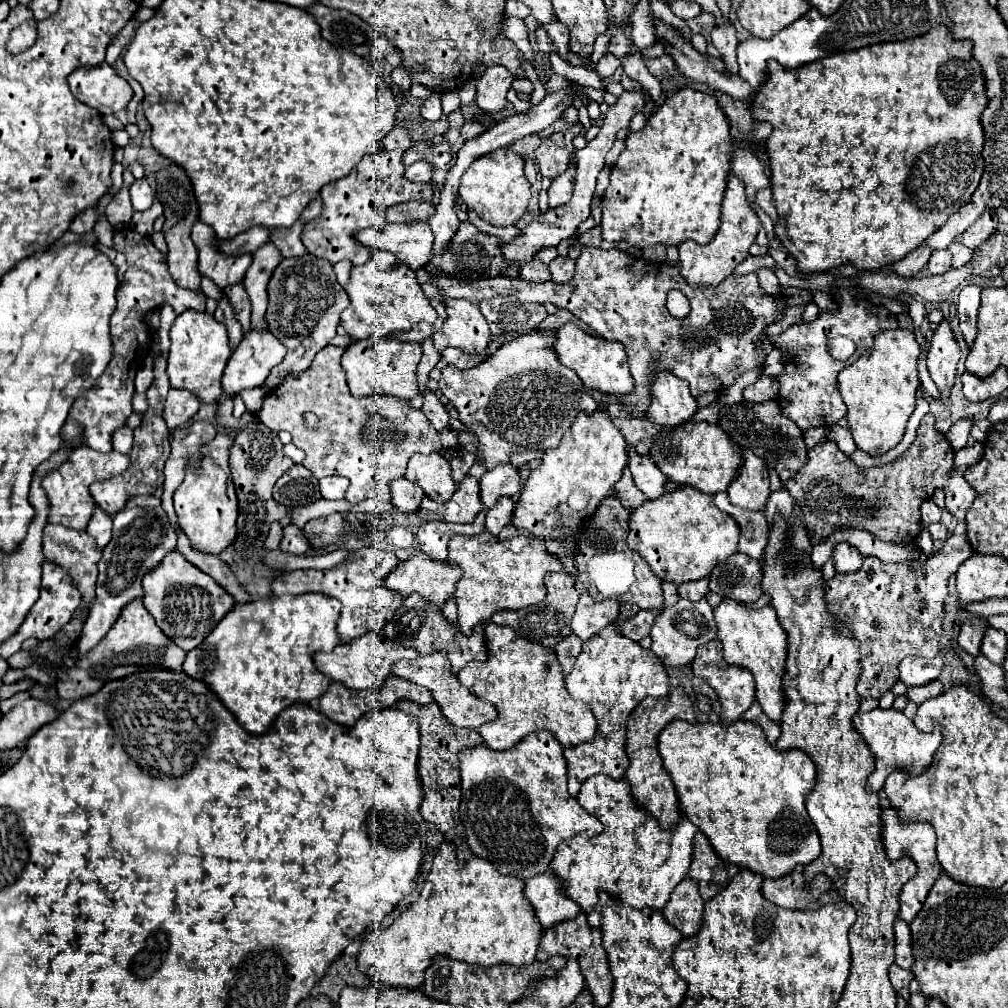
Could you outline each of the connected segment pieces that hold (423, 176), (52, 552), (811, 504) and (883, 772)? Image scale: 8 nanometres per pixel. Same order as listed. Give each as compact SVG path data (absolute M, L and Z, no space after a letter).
M417 161L417 163L413 163L411 167L405 169L405 177L407 177L409 181L429 183L429 181L431 181L431 165L425 163L425 161Z
M47 523L45 531L43 531L43 553L49 561L63 565L65 569L69 569L73 583L77 585L77 589L83 595L83 601L87 601L89 605L95 599L95 581L97 581L97 563L101 559L101 549L97 547L95 539L87 533L87 531L73 531L61 525L53 525Z
M927 413L921 419L921 425L917 429L917 437L911 443L911 447L897 457L893 463L879 465L879 467L869 467L861 469L855 465L855 461L845 455L835 441L823 441L809 449L809 461L801 471L787 481L787 491L793 495L793 499L801 505L807 529L811 533L811 541L819 543L823 537L843 531L843 529L865 529L873 533L877 539L885 543L895 543L895 545L911 545L917 535L921 533L921 519L919 519L919 507L923 501L931 499L931 491L937 487L945 489L945 503L947 510L958 520L964 520L973 499L977 497L977 491L967 485L965 477L953 465L953 447L935 429L935 419L931 413Z
M877 707L867 713L857 713L853 717L853 725L861 733L861 737L865 739L865 743L869 745L869 749L873 751L873 757L875 757L875 771L867 779L869 793L879 793L883 789L887 775L895 769L907 769L913 775L925 771L925 767L931 765L933 755L943 739L937 723L933 723L933 733L923 733L915 727L915 723L911 719L907 719L901 711L897 711L893 707L889 707L889 709Z

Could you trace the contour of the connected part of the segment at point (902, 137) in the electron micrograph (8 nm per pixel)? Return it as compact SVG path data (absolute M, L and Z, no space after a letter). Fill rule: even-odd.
M935 25L925 35L919 35L917 39L903 39L893 43L879 43L861 47L857 51L843 51L829 55L825 59L801 65L793 71L785 71L781 63L769 61L767 63L767 81L763 87L757 89L753 97L753 117L759 121L767 121L773 125L773 133L767 139L767 153L771 159L771 187L775 197L775 207L779 221L775 223L777 239L783 243L783 247L797 259L797 269L805 273L823 273L829 269L835 269L843 263L853 263L861 271L871 269L883 269L889 263L895 263L897 259L905 257L909 251L919 247L949 215L959 211L965 203L969 203L973 191L977 189L977 183L983 175L985 161L983 161L983 127L981 127L981 113L987 103L985 95L985 77L981 71L981 65L973 59L973 43L969 41L957 41L953 35L949 35L947 25Z

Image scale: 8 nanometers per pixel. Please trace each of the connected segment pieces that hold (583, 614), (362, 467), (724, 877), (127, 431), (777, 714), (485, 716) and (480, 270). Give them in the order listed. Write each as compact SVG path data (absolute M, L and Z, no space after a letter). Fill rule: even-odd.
M583 593L579 597L571 629L579 639L587 641L595 637L601 629L605 629L609 623L617 621L617 615L619 615L619 603L615 599L597 603L587 593Z
M327 345L317 353L309 369L297 377L287 377L277 389L269 391L255 417L273 431L289 431L293 435L293 445L303 449L307 455L303 465L317 479L327 475L349 475L351 485L345 493L349 503L359 503L363 499L391 501L389 481L405 475L411 455L457 449L459 437L451 427L435 431L435 427L423 417L423 411L409 407L407 401L387 395L365 399L353 397L341 365L343 353L343 347ZM305 411L319 417L319 429L313 433L303 425L301 415Z
M699 831L695 835L695 849L693 849L689 877L697 881L701 897L709 901L713 895L725 889L737 873L739 873L739 867L733 863L727 867L727 863L715 855L707 835Z
M123 425L113 433L113 449L121 451L121 453L129 453L133 445L133 429Z
M723 599L715 607L715 621L717 621L717 635L723 643L723 653L727 663L741 665L749 669L757 683L757 701L763 711L779 723L783 711L783 693L781 693L781 677L785 673L785 657L787 657L787 635L781 629L777 615L771 605L761 609L751 609L745 603L737 603L735 599ZM777 637L777 643L775 643Z
M433 653L433 655L421 655L417 659L403 659L397 661L393 665L393 675L401 677L401 679L409 679L417 685L427 687L433 693L433 699L441 705L443 715L449 719L451 725L455 727L467 727L467 729L479 729L483 723L489 723L493 719L497 719L497 707L493 707L489 701L479 699L477 695L473 695L471 691L465 691L465 687L461 687L459 679L451 673L449 667L449 657L445 653Z
M463 221L457 229L457 235L453 235L453 239L449 241L449 247L445 247L445 255L433 255L429 265L425 265L429 279L425 283L421 283L421 289L425 293L427 299L431 301L439 301L439 303L447 303L447 299L441 295L439 287L437 287L437 275L449 275L449 279L453 281L479 281L479 279L487 279L487 277L497 277L497 275L505 275L505 277L517 277L519 269L517 265L509 265L507 259L501 253L501 239L489 233L481 233L473 223Z

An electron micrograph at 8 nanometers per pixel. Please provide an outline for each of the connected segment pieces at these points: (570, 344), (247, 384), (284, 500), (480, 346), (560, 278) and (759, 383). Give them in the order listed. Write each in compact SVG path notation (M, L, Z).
M567 323L567 325L563 325L563 327L557 329L555 353L559 355L559 361L563 365L571 367L581 377L581 381L585 383L585 387L589 387L589 389L597 389L601 393L615 395L615 397L629 395L629 391L633 391L633 379L631 379L631 371L629 371L629 359L627 359L627 351L625 351L623 343L599 339L595 335L585 333L577 325Z
M267 327L263 331L249 329L249 335L243 335L223 371L225 391L235 395L241 389L259 387L269 371L283 361L285 353L285 345Z
M293 465L289 471L285 471L285 475L277 479L273 497L277 503L293 509L321 499L321 493L317 479L303 465Z
M453 299L447 303L447 321L433 335L437 351L457 347L465 353L485 353L491 343L491 331L479 307L467 299Z
M557 257L555 261L549 263L549 271L551 271L551 279L555 283L567 283L573 277L575 271L575 261L569 257Z
M761 375L753 385L745 387L743 399L751 403L763 403L769 399L777 399L779 395L779 381L769 375Z

